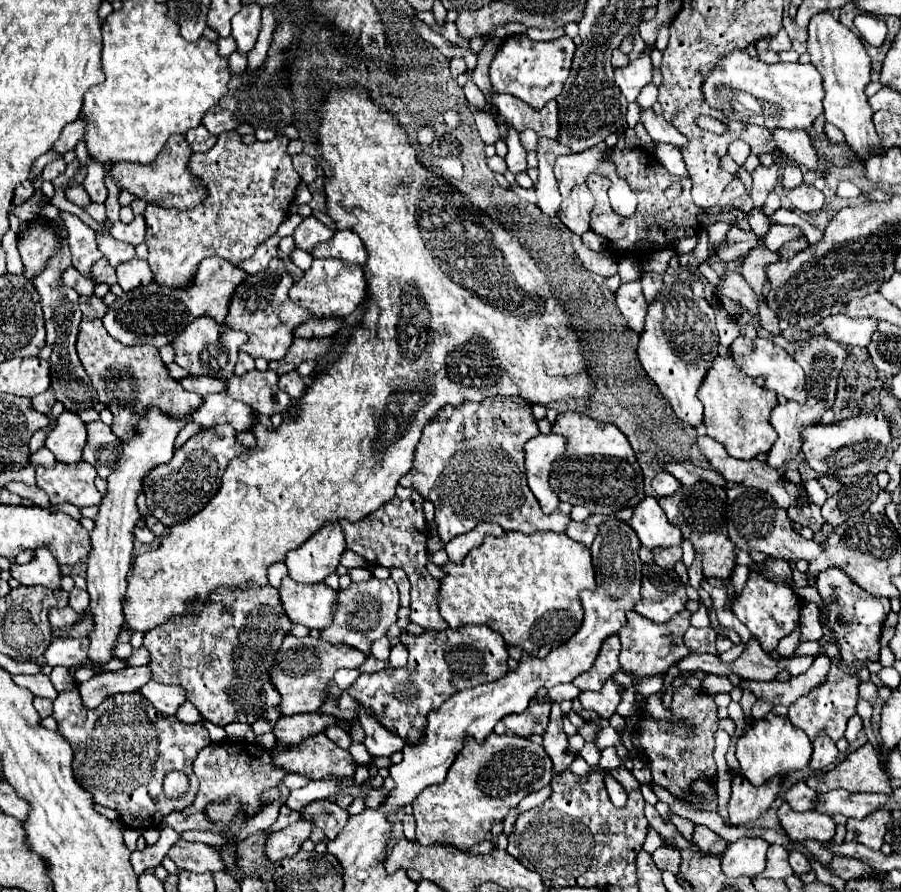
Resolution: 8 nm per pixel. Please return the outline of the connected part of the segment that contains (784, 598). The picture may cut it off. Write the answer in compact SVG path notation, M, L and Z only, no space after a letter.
M749 573L745 587L741 595L737 595L737 599L733 601L731 609L737 615L737 619L741 619L741 623L747 625L747 629L759 641L761 649L765 653L771 653L777 647L779 639L787 637L799 625L801 601L789 587L775 585L773 581L767 581L767 577L761 573Z

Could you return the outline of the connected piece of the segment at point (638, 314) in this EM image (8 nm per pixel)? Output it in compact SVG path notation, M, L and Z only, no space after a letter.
M639 281L621 283L621 287L615 291L615 303L617 303L619 311L623 313L623 317L627 319L627 323L631 325L631 329L641 333L645 313L647 313L647 301L641 293Z

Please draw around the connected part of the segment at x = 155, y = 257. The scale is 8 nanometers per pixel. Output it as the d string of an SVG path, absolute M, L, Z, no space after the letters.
M229 131L219 135L217 145L207 153L191 155L191 175L207 185L205 201L187 211L147 205L143 213L147 221L147 261L159 285L187 285L205 257L221 257L231 263L245 261L259 243L277 231L289 213L295 187L301 183L287 153L287 143L289 137L279 135L273 141L247 145L237 131Z

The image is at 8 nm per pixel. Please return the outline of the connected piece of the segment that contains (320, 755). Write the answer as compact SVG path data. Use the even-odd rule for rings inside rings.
M325 735L309 737L309 739L301 741L301 743L297 743L297 745L287 747L285 751L273 753L271 763L275 767L279 767L279 769L287 769L289 773L305 775L309 779L327 779L331 775L335 775L335 777L353 777L353 773L355 773L355 763L351 759L351 753L341 749L339 745L331 743L331 739L325 737Z

